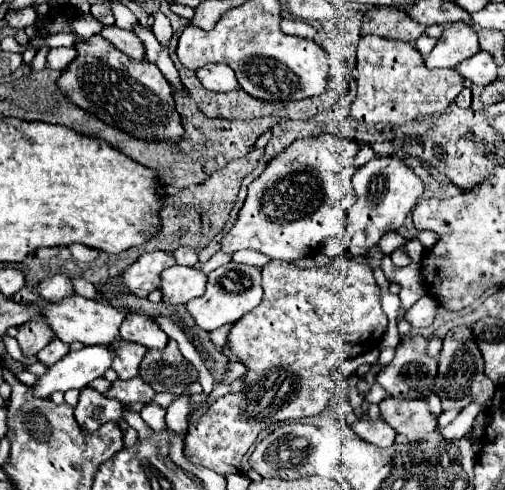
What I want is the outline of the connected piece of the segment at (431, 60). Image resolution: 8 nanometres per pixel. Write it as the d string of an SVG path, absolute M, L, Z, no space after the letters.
M454 23L438 39L436 47L426 55L426 67L456 67L478 51L478 35L464 23Z

